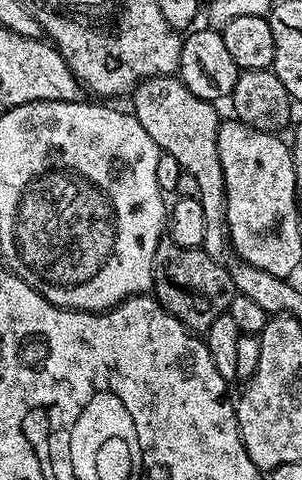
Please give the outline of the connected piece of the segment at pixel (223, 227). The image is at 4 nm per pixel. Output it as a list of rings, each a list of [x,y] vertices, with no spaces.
[[[158,75],[152,79],[144,79],[135,88],[133,92],[134,99],[133,114],[135,120],[141,125],[141,129],[145,129],[145,133],[149,133],[149,137],[153,137],[153,141],[159,146],[160,152],[172,155],[183,173],[197,179],[197,184],[200,186],[198,198],[201,201],[201,209],[205,212],[205,237],[203,238],[201,250],[210,259],[222,260],[224,258],[223,254],[228,254],[229,240],[227,237],[225,179],[221,169],[221,157],[217,153],[217,133],[219,132],[221,116],[215,112],[216,104],[212,100],[197,97],[183,84],[182,79],[170,75]]]

